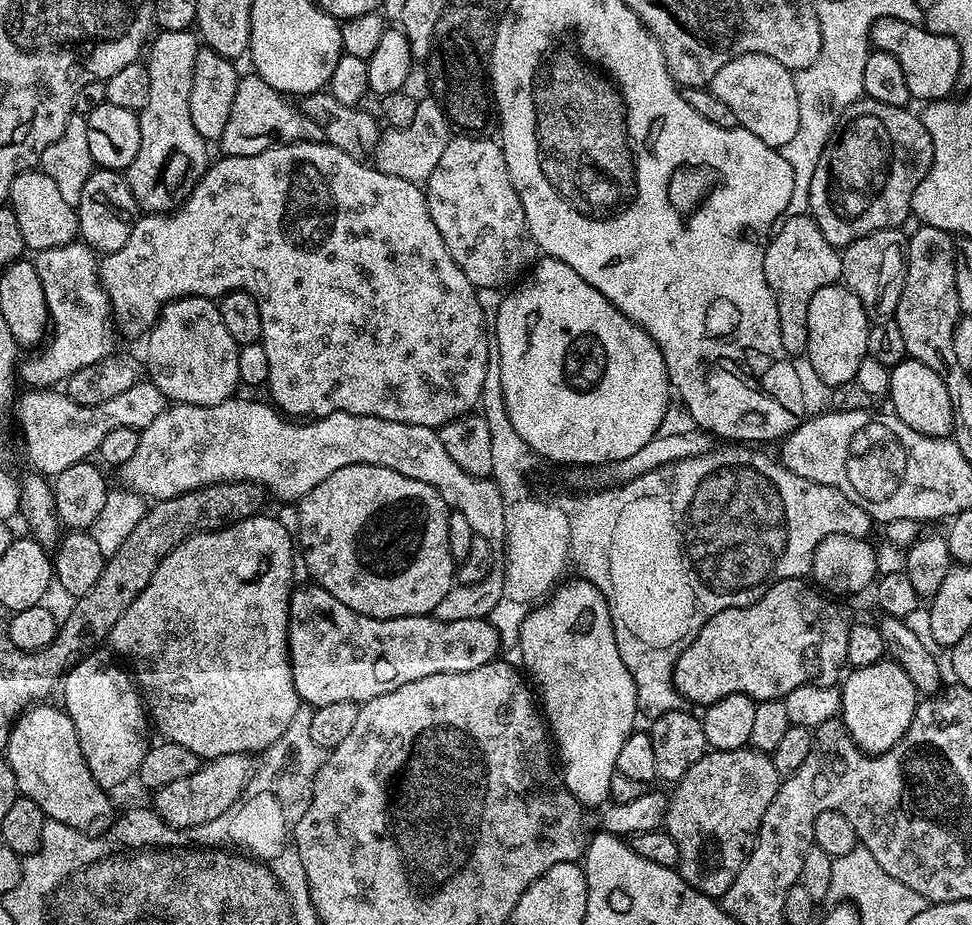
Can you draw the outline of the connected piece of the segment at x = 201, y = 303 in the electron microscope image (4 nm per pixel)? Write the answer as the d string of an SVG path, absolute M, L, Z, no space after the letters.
M183 296L181 300L171 300L147 333L147 340L146 376L151 384L162 390L165 401L201 408L233 399L235 392L232 391L240 384L240 345L230 338L215 299Z

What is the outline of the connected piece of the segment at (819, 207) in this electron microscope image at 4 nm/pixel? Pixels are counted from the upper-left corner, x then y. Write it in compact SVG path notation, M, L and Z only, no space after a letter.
M861 98L839 113L840 120L838 116L838 123L831 133L828 145L818 158L818 166L814 166L814 178L810 178L808 195L808 212L815 220L818 230L826 234L826 242L838 250L847 248L871 232L883 228L900 228L903 220L912 212L914 190L932 168L932 139L923 119L906 109L898 104Z

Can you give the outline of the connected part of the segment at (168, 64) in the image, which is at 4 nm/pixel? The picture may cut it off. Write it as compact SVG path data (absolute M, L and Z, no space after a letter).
M187 28L161 31L159 35L160 37L156 41L153 39L146 48L150 95L146 106L138 114L140 118L138 158L130 162L126 175L130 190L141 210L148 214L171 214L187 200L196 183L204 177L210 163L210 155L208 156L209 145L202 138L202 134L194 130L194 122L190 119L190 90L194 86L194 62L200 53L201 41L195 31Z

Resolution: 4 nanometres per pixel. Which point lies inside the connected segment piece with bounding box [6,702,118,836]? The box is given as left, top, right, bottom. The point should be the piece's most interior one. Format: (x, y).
(43, 751)

